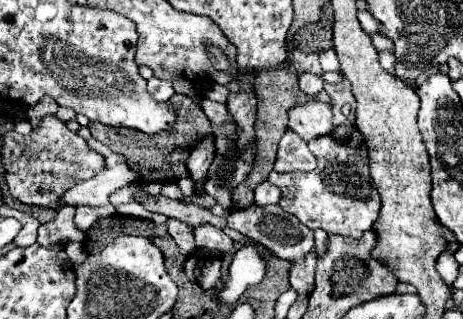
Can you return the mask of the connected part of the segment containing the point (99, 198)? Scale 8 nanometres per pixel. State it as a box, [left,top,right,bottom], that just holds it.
[63,139,137,205]

